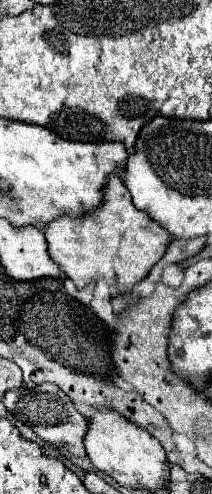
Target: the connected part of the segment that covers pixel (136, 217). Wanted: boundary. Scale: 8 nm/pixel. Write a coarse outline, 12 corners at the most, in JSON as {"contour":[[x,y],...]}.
{"contour":[[110,175],[98,211],[46,225],[78,289],[142,281],[168,233]]}

